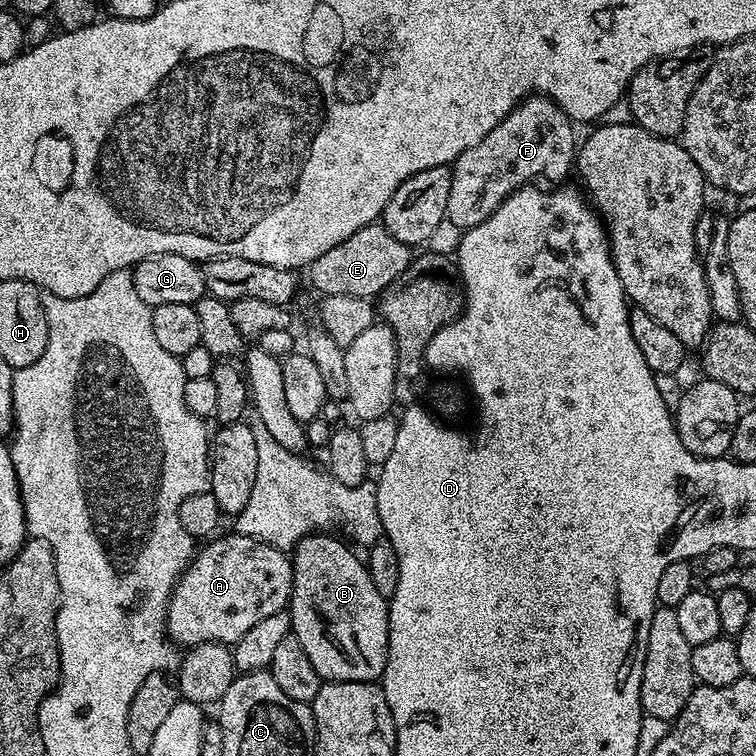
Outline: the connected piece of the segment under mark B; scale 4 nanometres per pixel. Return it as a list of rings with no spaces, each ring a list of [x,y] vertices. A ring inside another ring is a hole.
[[[313,534],[302,538],[291,549],[291,635],[296,636],[298,642],[302,642],[302,650],[306,650],[314,670],[318,670],[318,674],[325,681],[376,682],[383,677],[388,661],[388,600],[378,594],[378,590],[374,590],[374,582],[370,582],[365,561],[361,557],[359,560],[351,552],[353,549],[345,544],[335,540],[332,534]]]

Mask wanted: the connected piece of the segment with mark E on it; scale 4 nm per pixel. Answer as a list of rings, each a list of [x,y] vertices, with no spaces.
[[[383,223],[367,224],[362,226],[362,230],[350,234],[346,242],[338,242],[334,250],[326,250],[326,254],[314,258],[314,262],[307,265],[306,273],[321,297],[350,294],[376,298],[414,259],[413,253],[408,252],[411,252],[409,245],[398,242],[394,234],[385,230]]]

